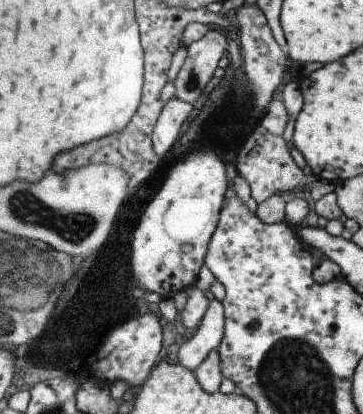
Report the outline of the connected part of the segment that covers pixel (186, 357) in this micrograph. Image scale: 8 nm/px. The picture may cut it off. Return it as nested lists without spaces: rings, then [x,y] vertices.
[[[214,298],[196,333],[179,347],[177,355],[179,364],[195,372],[212,351],[219,350],[224,335],[225,308],[218,299]]]

